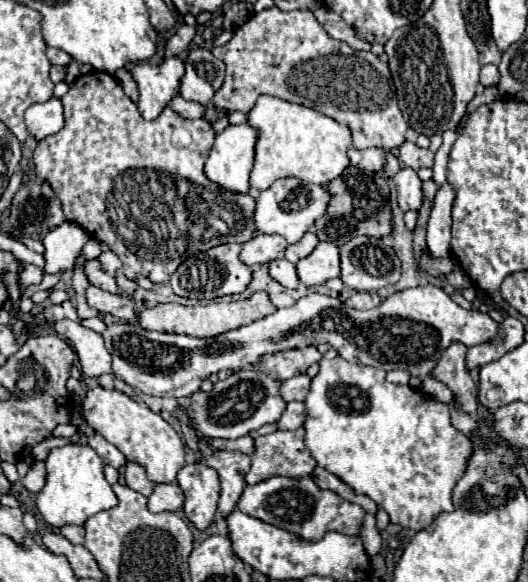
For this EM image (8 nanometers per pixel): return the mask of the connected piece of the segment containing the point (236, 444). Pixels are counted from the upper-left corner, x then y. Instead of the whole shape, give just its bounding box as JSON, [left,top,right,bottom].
[206,435,254,453]

